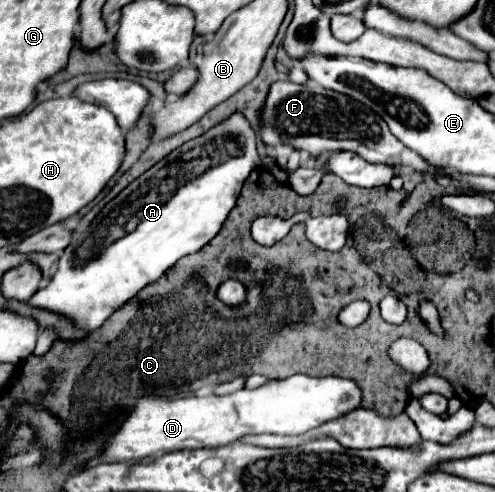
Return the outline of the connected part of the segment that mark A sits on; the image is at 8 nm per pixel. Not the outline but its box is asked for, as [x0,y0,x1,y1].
[30,113,260,333]

